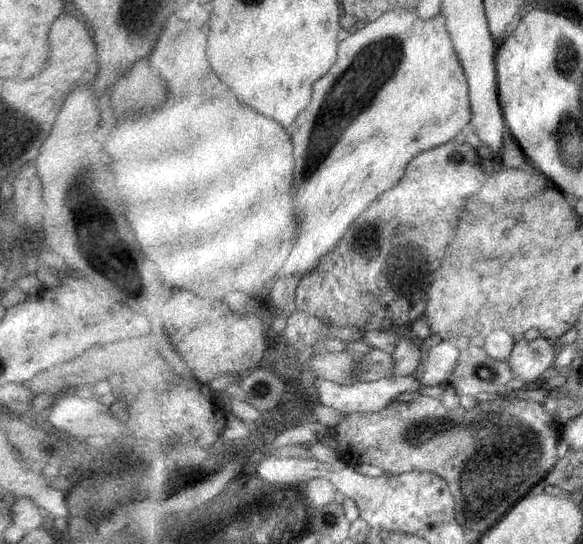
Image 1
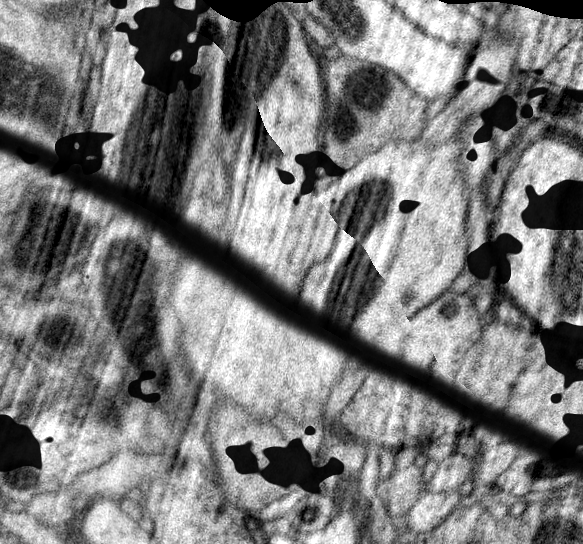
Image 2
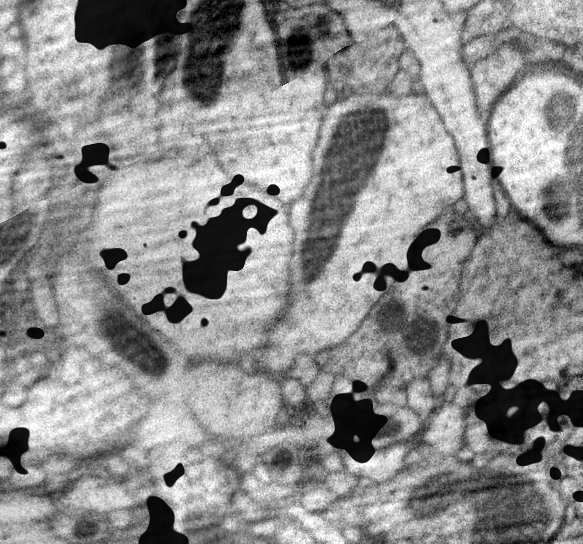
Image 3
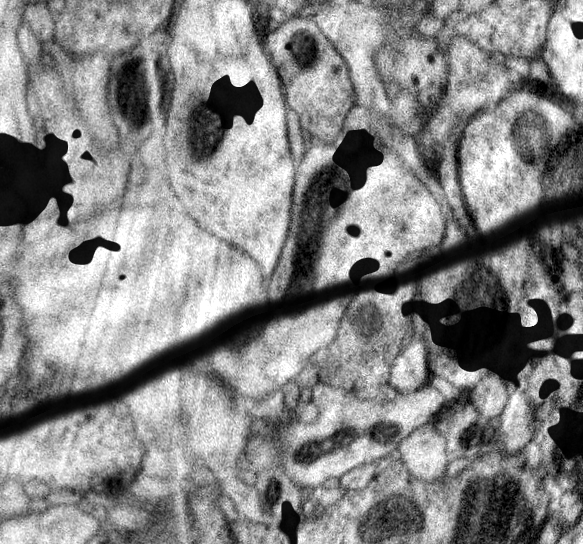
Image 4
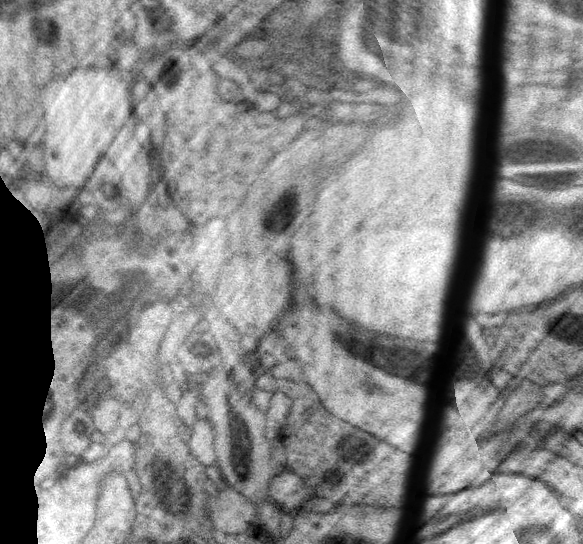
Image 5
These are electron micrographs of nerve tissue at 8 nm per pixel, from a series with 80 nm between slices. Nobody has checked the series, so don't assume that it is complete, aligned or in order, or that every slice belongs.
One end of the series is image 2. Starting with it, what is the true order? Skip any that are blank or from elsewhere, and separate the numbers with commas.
2, 1, 3, 5, 4

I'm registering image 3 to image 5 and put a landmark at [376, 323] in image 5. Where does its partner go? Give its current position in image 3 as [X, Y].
[267, 286]

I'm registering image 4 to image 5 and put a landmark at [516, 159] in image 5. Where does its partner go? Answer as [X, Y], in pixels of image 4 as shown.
[144, 117]

